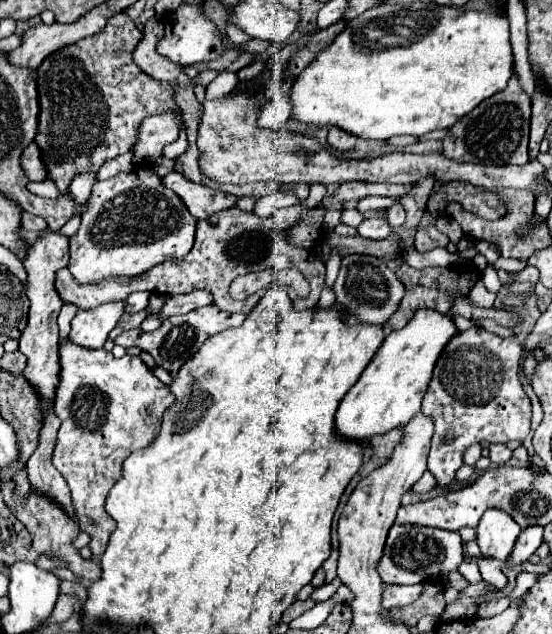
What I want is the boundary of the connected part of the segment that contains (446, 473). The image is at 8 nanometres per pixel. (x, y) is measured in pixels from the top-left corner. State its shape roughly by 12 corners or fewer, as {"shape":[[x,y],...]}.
{"shape":[[477,327],[441,351],[421,407],[447,487],[469,445],[525,441],[521,345]]}

